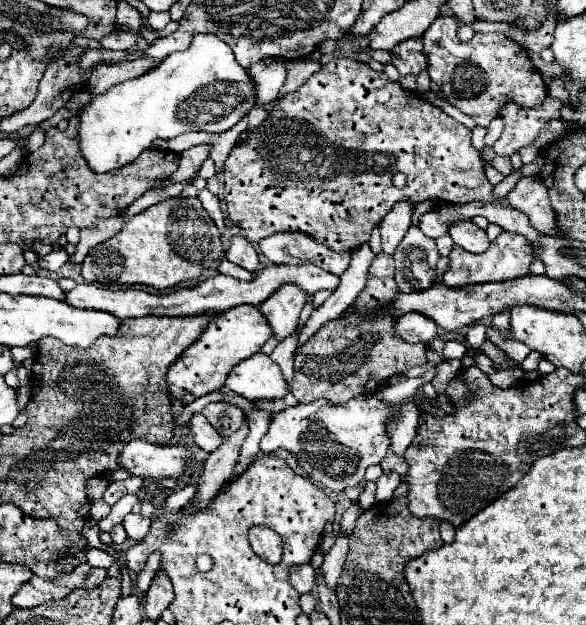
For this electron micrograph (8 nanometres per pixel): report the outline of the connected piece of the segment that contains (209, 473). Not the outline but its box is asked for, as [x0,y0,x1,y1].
[182,424,248,514]

